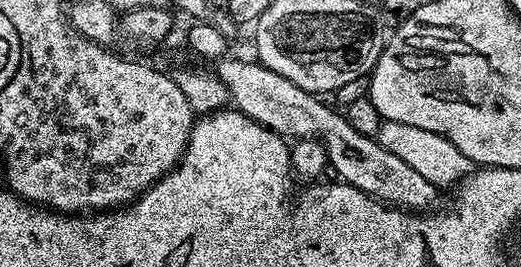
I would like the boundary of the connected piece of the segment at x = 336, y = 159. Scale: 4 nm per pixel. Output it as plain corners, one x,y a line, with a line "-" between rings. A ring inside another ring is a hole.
227,56
217,63
216,76
228,88
230,102
233,109
240,111
244,116
248,116
254,122
258,122
264,128
272,132
281,134
287,140
318,140
326,149
326,161
329,169
335,170
337,177
343,182
347,182
352,188
360,188
368,196
372,196
378,202
387,203
397,209
407,212
430,212
435,209
438,202
439,187
434,186
412,164
404,164
398,154
388,152
378,143
377,138
360,136
352,124
348,124
345,113
333,110
330,106
325,106
323,99
316,94
309,94
304,88
296,88
292,80
284,80
284,76
276,76
268,68
264,68
262,63
257,60
245,62
242,58

